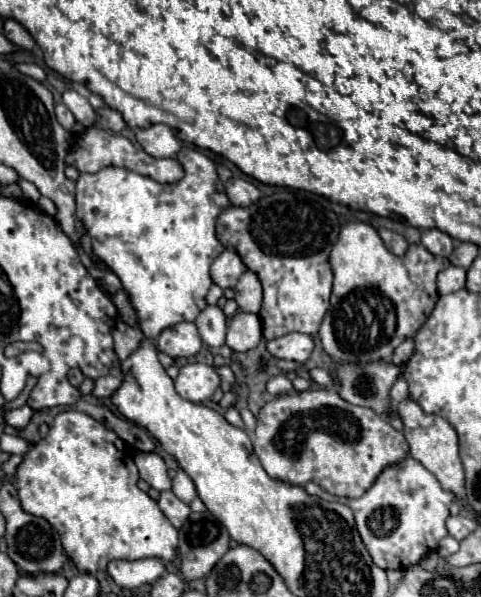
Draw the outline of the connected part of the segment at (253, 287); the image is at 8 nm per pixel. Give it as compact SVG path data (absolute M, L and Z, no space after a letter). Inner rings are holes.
M245 271L235 287L235 301L245 313L259 313L263 299L263 287L255 273Z

